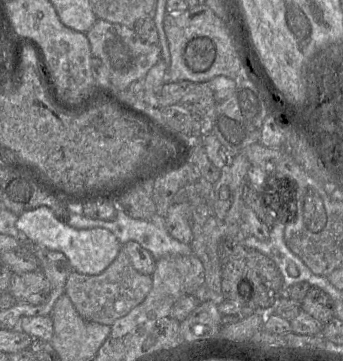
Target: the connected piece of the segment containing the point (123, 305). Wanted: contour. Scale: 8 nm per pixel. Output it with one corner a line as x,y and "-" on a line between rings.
122,247
115,260
100,274
86,275
72,271
66,280
65,293
84,319
111,326
142,303
151,288
152,277
136,271

